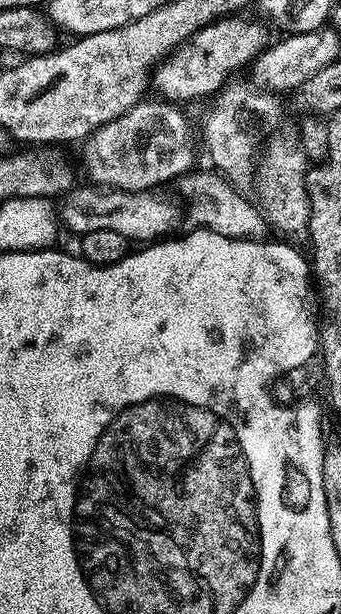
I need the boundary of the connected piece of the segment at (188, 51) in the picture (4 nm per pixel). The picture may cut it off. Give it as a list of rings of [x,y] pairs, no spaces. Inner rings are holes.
[[[225,16],[216,19],[172,50],[151,71],[151,89],[156,89],[160,93],[157,95],[163,101],[173,104],[185,104],[184,102],[192,102],[195,98],[207,99],[225,85],[234,70],[255,62],[265,46],[269,45],[270,37],[268,38],[267,34],[269,31],[263,25],[260,27],[254,22],[246,22],[238,17],[242,16]]]

